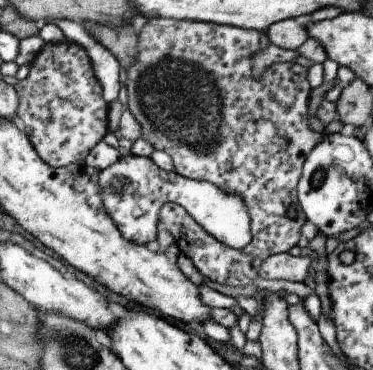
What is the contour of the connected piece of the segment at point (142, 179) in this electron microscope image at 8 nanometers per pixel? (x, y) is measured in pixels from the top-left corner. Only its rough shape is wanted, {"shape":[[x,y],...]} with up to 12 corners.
{"shape":[[125,155],[100,170],[103,207],[125,239],[157,239],[183,206],[217,241],[252,240],[241,196]]}

